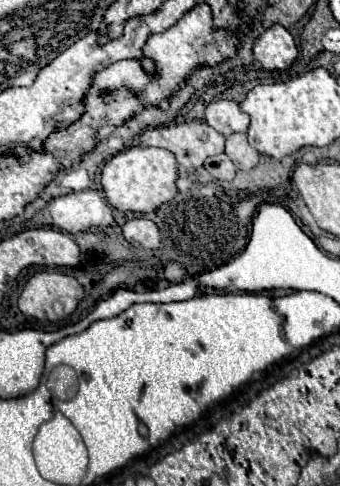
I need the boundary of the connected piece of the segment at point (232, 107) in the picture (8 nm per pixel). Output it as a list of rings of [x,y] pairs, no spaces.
[[[212,101],[206,107],[204,119],[210,127],[214,127],[218,133],[228,137],[230,133],[246,133],[250,125],[250,117],[240,111],[236,101]]]

